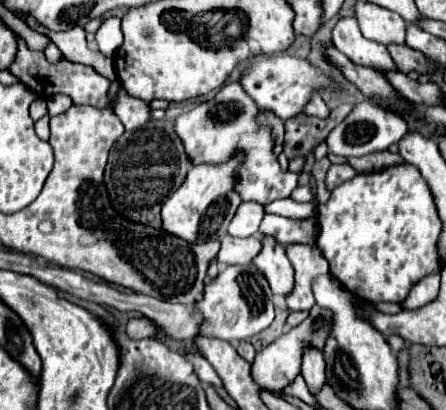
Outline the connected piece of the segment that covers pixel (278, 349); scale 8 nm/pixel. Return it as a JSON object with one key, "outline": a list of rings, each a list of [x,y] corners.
{"outline":[[[315,305],[309,311],[309,317],[303,323],[293,327],[289,333],[281,335],[277,341],[273,341],[267,349],[263,349],[255,357],[255,361],[253,361],[253,379],[255,379],[255,383],[265,387],[265,389],[271,389],[271,391],[281,391],[287,385],[291,385],[293,379],[301,373],[303,351],[307,347],[323,351],[325,349],[325,341],[331,335],[331,329],[333,329],[333,313],[329,309],[323,309],[323,307]]]}

